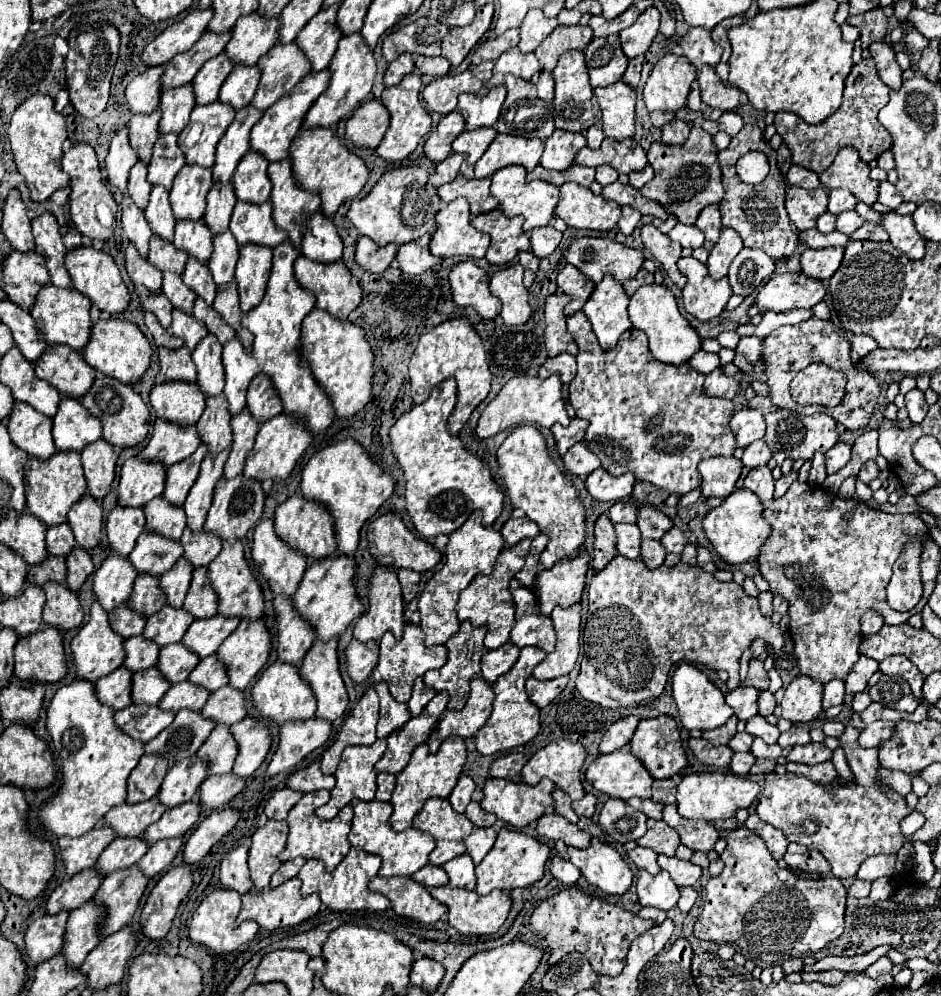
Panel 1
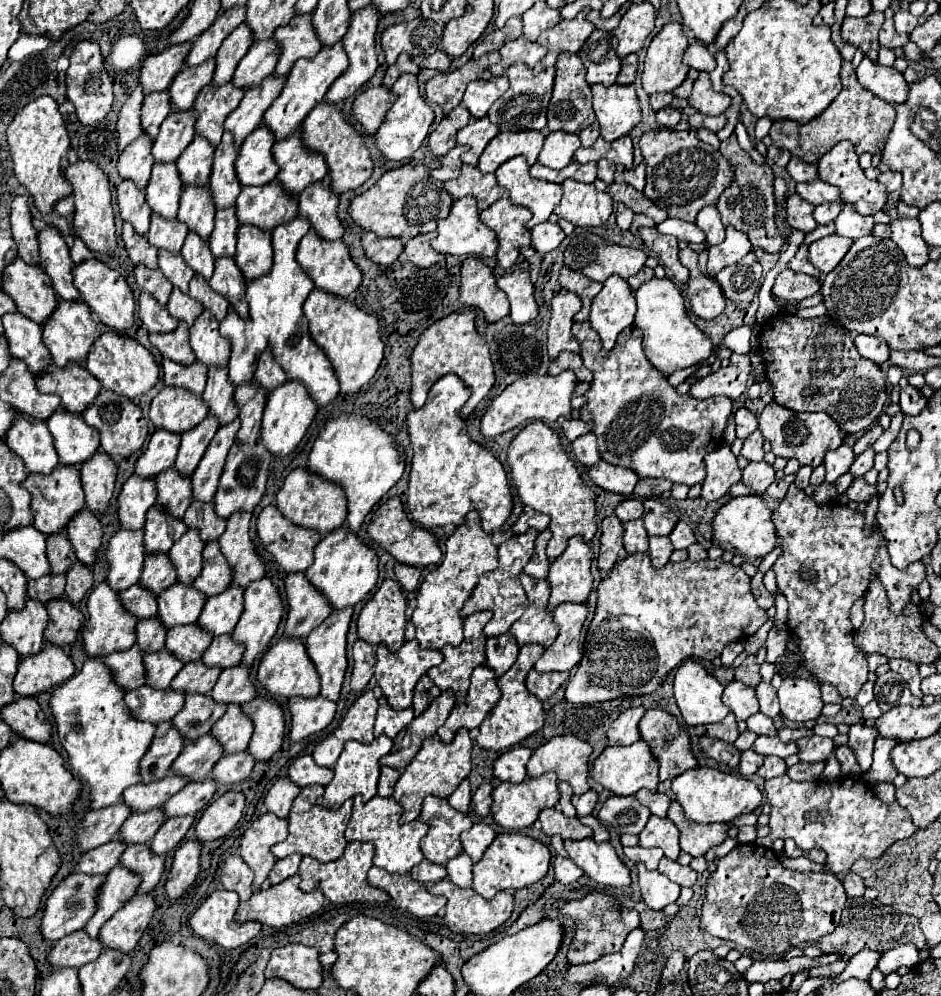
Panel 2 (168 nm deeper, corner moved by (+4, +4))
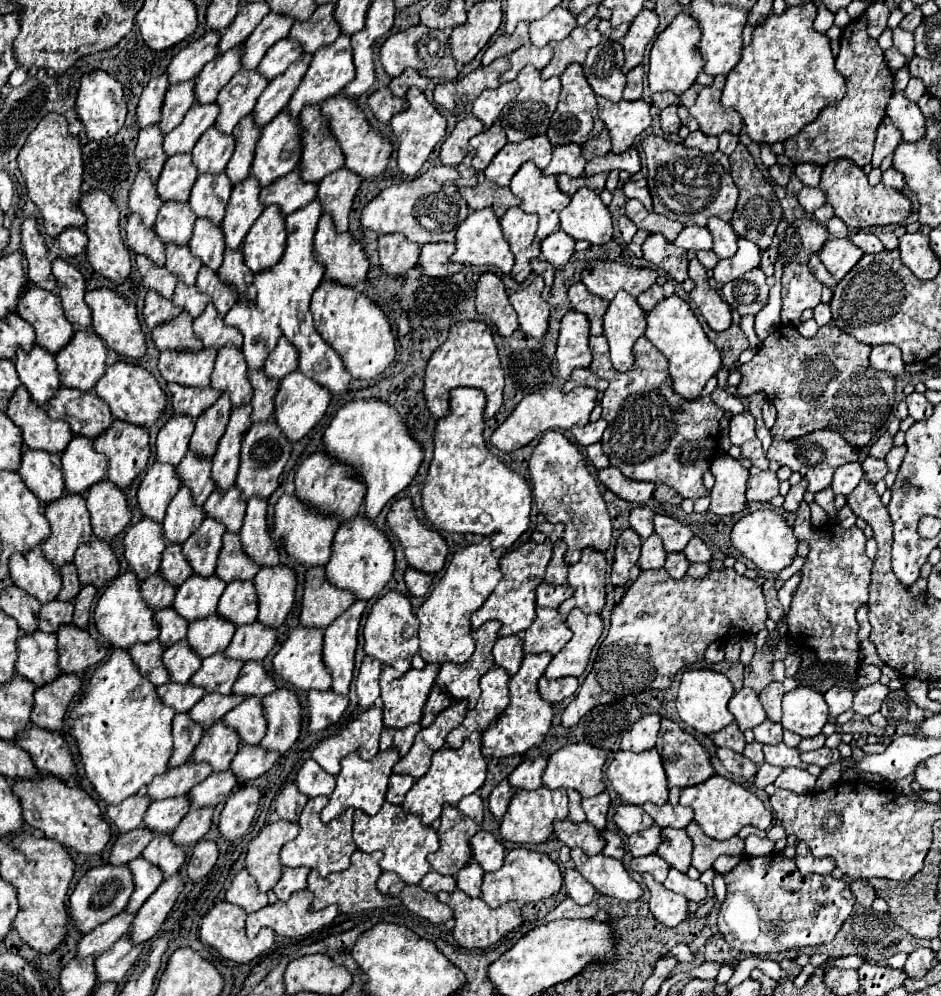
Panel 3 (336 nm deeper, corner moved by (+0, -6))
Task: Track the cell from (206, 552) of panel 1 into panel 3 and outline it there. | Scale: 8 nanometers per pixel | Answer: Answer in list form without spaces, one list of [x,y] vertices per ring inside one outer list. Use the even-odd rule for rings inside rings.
[[[236,484],[228,488],[228,492],[220,492],[218,488],[204,502],[206,516],[220,520],[228,532],[238,532],[242,528],[242,518],[246,512],[246,502],[240,500],[240,488]]]

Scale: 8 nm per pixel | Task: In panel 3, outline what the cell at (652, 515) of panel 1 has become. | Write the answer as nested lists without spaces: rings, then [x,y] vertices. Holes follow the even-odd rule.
[[[662,514],[654,518],[654,532],[662,538],[666,552],[682,552],[688,540],[694,536],[688,526],[680,524],[678,520],[670,516],[662,516]]]

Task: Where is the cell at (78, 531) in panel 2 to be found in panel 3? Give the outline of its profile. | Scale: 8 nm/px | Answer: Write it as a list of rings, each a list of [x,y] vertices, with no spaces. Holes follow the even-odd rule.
[[[94,538],[90,544],[82,544],[76,550],[74,564],[78,568],[80,584],[92,584],[94,588],[108,586],[118,576],[118,558],[110,550],[110,546],[98,538]]]

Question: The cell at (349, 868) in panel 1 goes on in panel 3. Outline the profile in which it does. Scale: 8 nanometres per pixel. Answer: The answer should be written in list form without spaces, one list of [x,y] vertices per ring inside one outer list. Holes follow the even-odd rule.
[[[356,850],[352,854],[352,864],[348,870],[342,870],[342,872],[336,872],[336,874],[330,874],[328,878],[322,878],[316,870],[310,872],[308,876],[308,890],[314,892],[314,900],[312,900],[312,908],[314,910],[320,910],[320,908],[326,908],[330,904],[336,904],[340,912],[344,914],[356,914],[356,912],[366,912],[366,910],[376,910],[376,908],[390,908],[390,906],[398,906],[400,900],[398,898],[392,898],[392,896],[386,896],[382,894],[378,888],[376,888],[376,882],[382,874],[378,862],[380,862],[380,852],[372,852],[372,854],[366,854],[366,852],[360,852]]]

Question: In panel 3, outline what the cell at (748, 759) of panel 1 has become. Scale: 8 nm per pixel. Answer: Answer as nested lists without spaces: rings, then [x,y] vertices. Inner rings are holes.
[[[762,764],[760,768],[758,768],[758,774],[756,774],[756,786],[758,788],[766,788],[768,784],[772,784],[776,778],[778,778],[778,774],[782,772],[782,768],[776,768],[776,766],[770,766],[770,764]]]

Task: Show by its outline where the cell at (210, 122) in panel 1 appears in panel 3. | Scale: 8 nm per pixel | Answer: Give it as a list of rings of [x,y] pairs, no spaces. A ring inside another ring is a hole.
[[[242,68],[238,74],[234,74],[234,78],[218,94],[222,112],[216,120],[216,128],[220,128],[224,134],[232,134],[234,126],[254,110],[256,100],[266,86],[268,80],[258,70]]]

